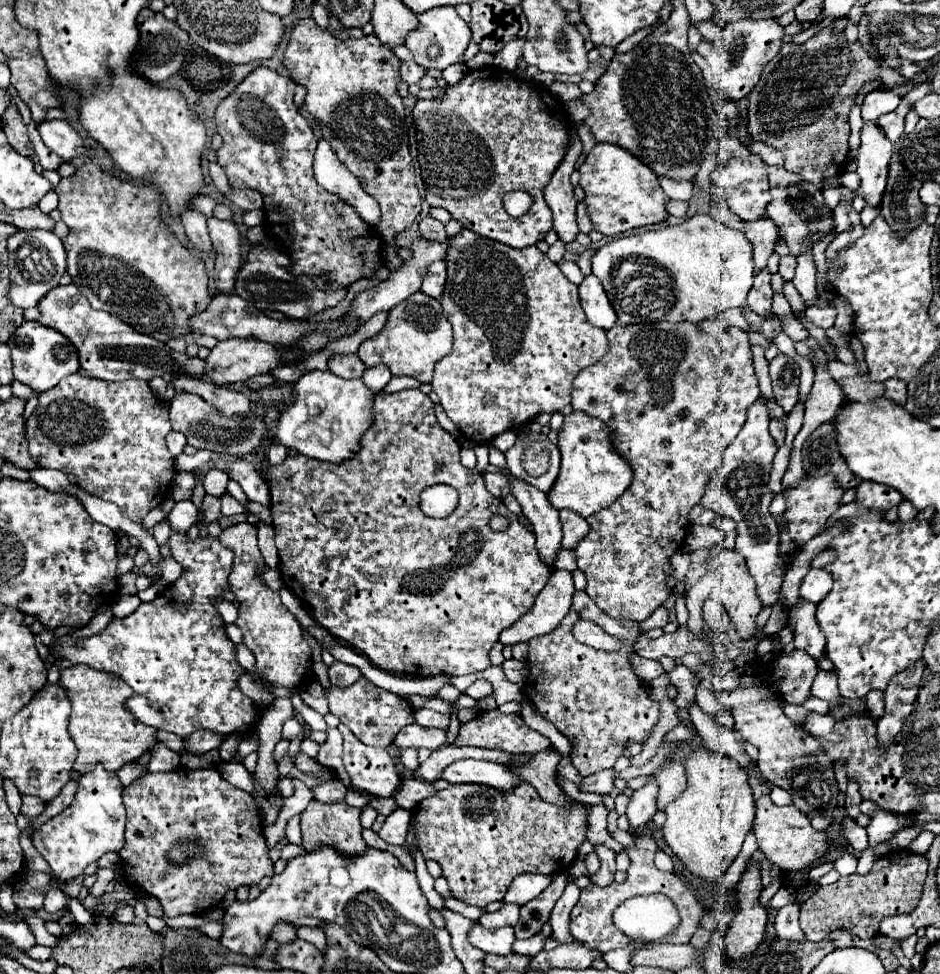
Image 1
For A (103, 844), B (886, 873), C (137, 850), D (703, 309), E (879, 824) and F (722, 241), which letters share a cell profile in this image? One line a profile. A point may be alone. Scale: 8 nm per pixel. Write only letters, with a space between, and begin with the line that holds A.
A
B
C
D F
E

